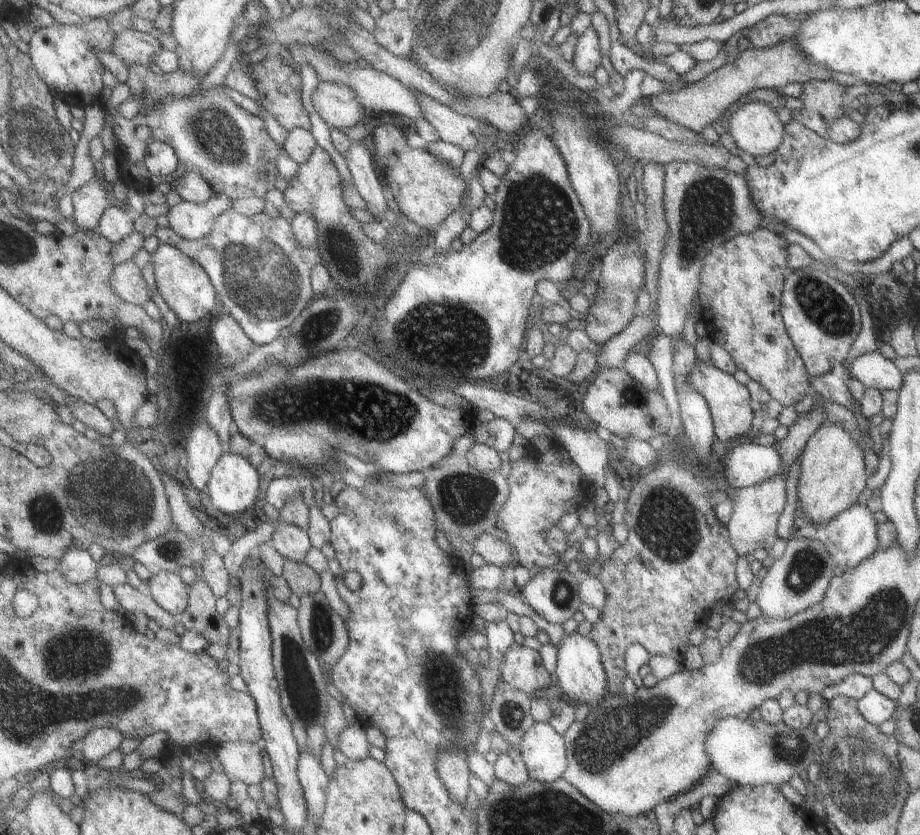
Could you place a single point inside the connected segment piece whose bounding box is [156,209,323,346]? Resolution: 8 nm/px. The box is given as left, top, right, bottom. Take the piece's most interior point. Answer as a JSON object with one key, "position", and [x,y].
{"position":[263,274]}

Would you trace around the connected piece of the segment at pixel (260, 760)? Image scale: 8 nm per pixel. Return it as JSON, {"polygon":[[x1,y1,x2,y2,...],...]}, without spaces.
{"polygon":[[232,741,216,749,224,772,232,782,246,782,248,785,262,783,266,779,266,758,262,752,266,747,261,742,244,743]]}

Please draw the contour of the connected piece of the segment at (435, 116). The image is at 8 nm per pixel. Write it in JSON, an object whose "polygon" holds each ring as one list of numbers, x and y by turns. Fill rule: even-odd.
{"polygon":[[412,88,412,92,418,96,422,112,426,112,427,121,436,128,444,141,458,144,466,152,470,152,478,144,478,140,482,136,480,119,459,114,442,104,440,100,423,94,416,88]]}

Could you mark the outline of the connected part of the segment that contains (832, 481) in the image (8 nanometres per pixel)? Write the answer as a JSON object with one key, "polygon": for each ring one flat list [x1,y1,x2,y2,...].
{"polygon":[[825,421,808,438,800,454,798,502,812,522,830,522,836,514,860,501,866,493,868,470,860,442,842,426]]}

